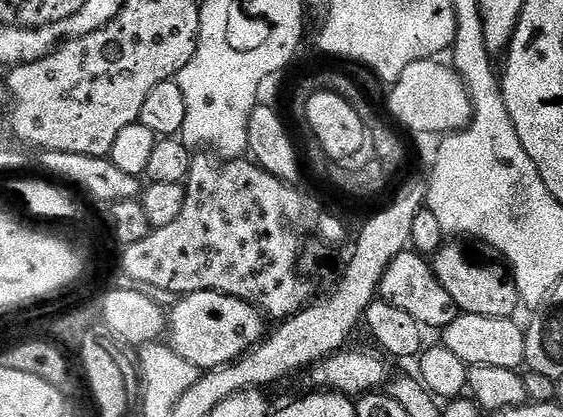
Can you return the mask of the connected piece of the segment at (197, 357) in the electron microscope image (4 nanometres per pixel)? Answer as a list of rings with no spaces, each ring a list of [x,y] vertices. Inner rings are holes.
[[[208,289],[186,293],[168,314],[167,344],[200,371],[218,369],[249,353],[267,336],[267,318],[243,299]],[[169,337],[169,338],[168,338]]]

